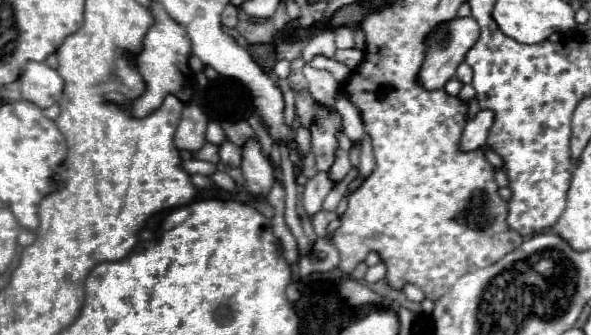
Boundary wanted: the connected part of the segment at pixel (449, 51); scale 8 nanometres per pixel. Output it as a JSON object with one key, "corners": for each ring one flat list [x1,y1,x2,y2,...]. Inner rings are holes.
{"corners":[[454,18,446,24,440,24,430,36,428,36,428,52,426,52,426,60,420,68,418,80,426,90,436,90,436,88,444,88,444,84,456,74,458,64,464,60,466,52,474,46,474,42,478,40,480,30,474,18]]}

